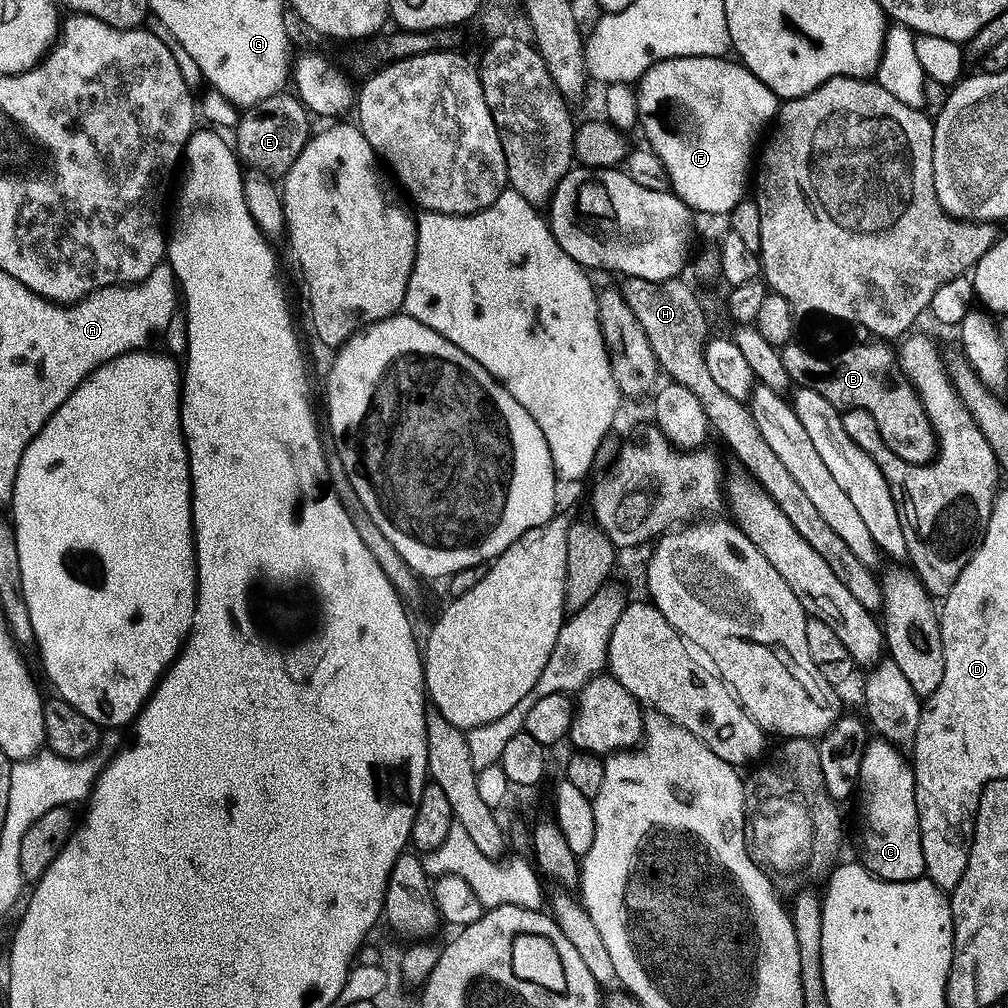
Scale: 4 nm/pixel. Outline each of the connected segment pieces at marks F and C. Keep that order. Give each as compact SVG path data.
M675 56L669 60L660 60L657 64L645 70L643 76L640 77L634 88L637 100L637 114L639 116L639 131L644 131L644 136L648 139L648 142L646 142L647 147L661 160L662 166L665 167L671 191L675 192L677 198L696 214L709 212L712 216L721 215L720 217L723 217L732 211L736 203L745 199L746 192L744 192L744 183L746 183L747 180L749 183L750 180L750 165L754 160L754 149L757 147L762 133L773 123L778 111L778 97L776 97L752 71L745 68L743 64L737 62L735 59L732 59L733 61L728 59L729 58L725 58L724 56Z
M869 739L862 754L859 787L864 788L864 857L862 863L879 880L906 882L925 875L918 826L916 783L912 766L897 745L889 740Z

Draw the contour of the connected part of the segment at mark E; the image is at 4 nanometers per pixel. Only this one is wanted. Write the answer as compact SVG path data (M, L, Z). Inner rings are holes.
M281 90L243 109L232 137L237 159L247 169L264 173L275 180L281 179L288 172L312 137L312 118L308 109L298 96L287 92Z

